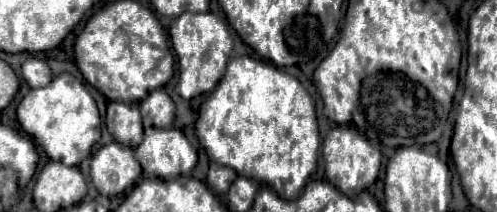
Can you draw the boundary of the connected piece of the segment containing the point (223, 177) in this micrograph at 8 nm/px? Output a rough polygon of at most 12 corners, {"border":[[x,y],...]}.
{"border":[[211,163],[207,183],[213,191],[227,193],[237,173]]}

